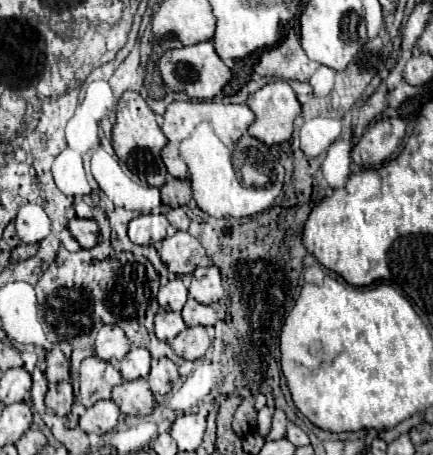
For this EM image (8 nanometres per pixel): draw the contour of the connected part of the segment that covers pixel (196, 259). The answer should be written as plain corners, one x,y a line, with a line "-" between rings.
176,232
162,240
158,250
162,262
172,274
190,274
206,256
202,244
188,232

